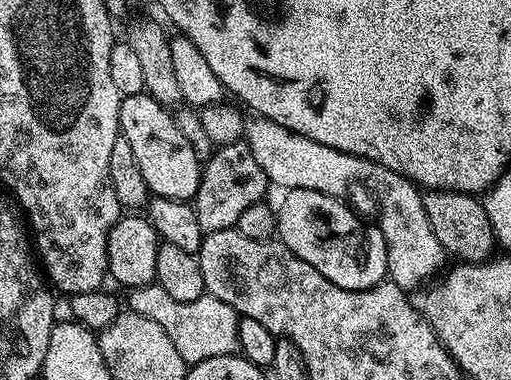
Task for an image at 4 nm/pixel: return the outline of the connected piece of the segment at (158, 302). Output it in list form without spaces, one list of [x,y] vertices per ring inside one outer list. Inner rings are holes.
[[[156,284],[135,286],[129,294],[129,309],[148,320],[156,320],[156,324],[160,324],[160,328],[168,332],[168,340],[176,344],[176,352],[180,352],[180,356],[188,364],[200,360],[212,360],[212,356],[239,353],[238,320],[240,316],[231,306],[224,304],[224,300],[208,293],[202,294],[200,300],[191,302],[172,300],[172,296],[168,296],[168,292],[164,292],[164,288]]]

